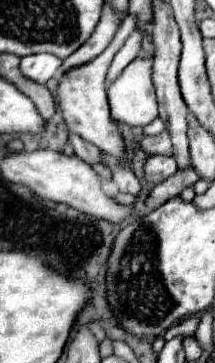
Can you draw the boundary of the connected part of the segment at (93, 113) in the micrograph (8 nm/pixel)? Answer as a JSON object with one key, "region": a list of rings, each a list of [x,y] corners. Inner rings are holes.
{"region":[[[126,17],[126,21],[122,23],[122,27],[118,29],[114,41],[108,45],[108,49],[104,53],[100,53],[94,61],[88,61],[86,65],[78,65],[74,69],[68,69],[66,73],[62,73],[56,83],[58,83],[58,109],[68,125],[68,129],[72,133],[78,133],[80,137],[84,137],[86,141],[94,143],[98,149],[114,155],[116,159],[124,157],[124,141],[122,135],[118,131],[116,121],[110,121],[110,109],[108,109],[108,97],[106,97],[106,71],[110,67],[110,61],[114,57],[114,53],[124,45],[124,41],[128,39],[128,35],[134,31],[134,17]]]}

